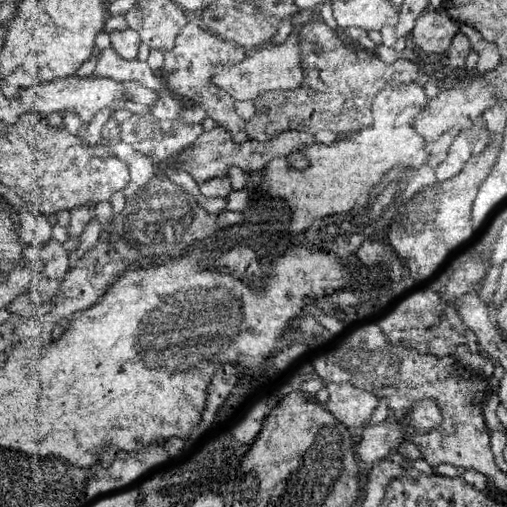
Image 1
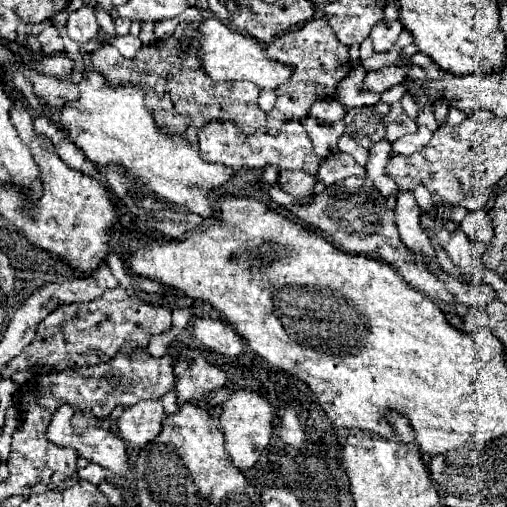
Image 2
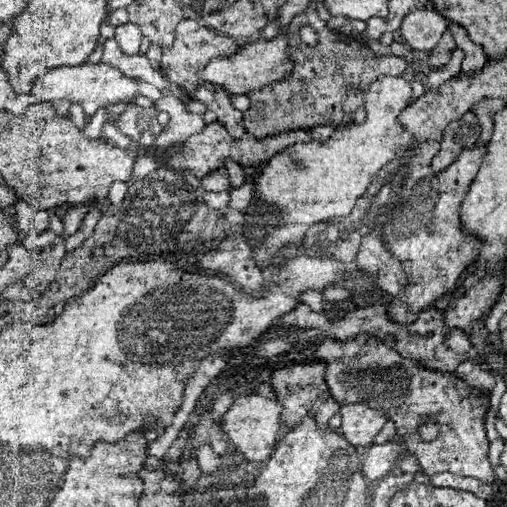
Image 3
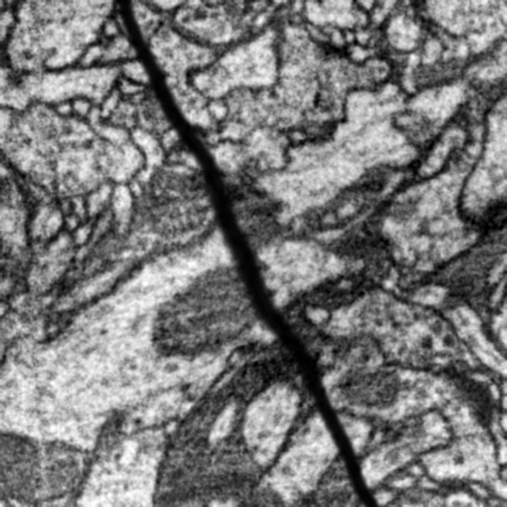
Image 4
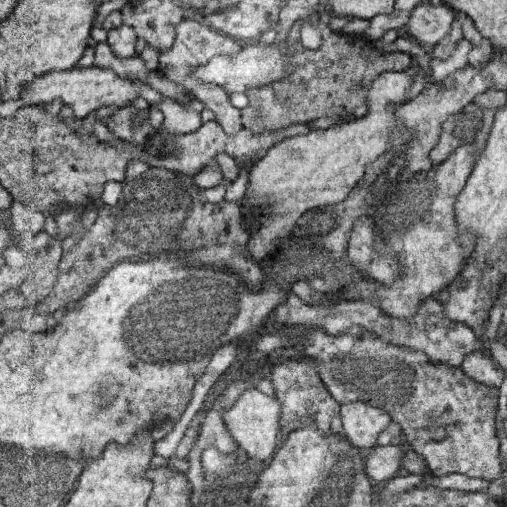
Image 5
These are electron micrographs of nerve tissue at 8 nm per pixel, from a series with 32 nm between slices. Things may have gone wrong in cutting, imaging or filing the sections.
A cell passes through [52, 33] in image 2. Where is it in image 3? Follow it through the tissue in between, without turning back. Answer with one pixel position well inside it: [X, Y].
[442, 54]

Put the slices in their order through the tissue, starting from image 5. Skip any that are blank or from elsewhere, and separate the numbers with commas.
5, 3, 1, 4, 2

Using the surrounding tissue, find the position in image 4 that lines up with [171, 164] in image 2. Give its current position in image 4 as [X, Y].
[320, 169]

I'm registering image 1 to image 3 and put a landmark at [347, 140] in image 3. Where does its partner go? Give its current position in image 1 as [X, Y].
[352, 142]

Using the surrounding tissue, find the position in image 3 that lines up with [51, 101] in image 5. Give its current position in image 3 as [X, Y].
[62, 98]

